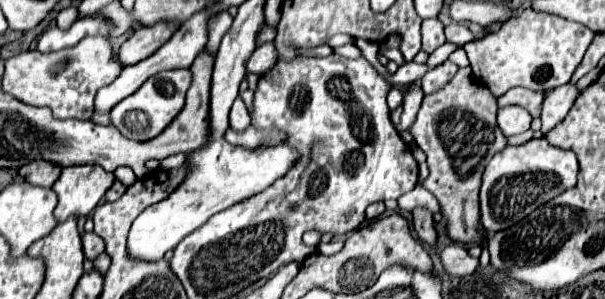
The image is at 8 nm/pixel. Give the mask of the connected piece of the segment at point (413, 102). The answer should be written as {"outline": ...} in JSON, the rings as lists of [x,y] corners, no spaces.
{"outline":[[[421,79],[413,82],[411,90],[404,96],[403,111],[400,117],[400,122],[397,125],[397,131],[402,133],[407,130],[415,121],[415,117],[421,106],[424,93],[422,91]]]}

